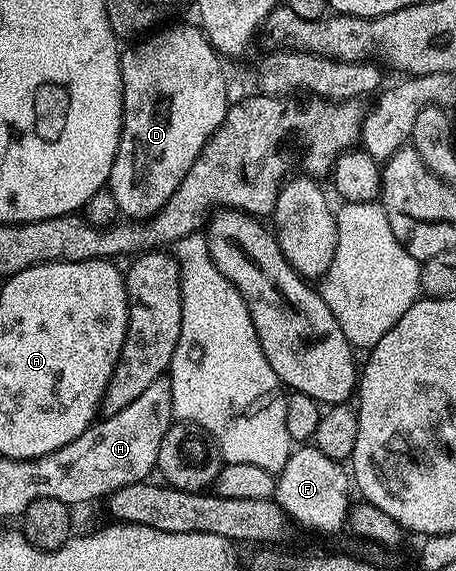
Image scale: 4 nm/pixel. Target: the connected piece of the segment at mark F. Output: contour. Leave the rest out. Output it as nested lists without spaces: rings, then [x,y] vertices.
[[[304,443],[293,448],[286,467],[276,478],[276,496],[274,500],[286,511],[289,521],[304,529],[313,529],[316,533],[336,533],[345,528],[348,520],[350,500],[350,473],[341,462],[322,455],[315,444]]]

